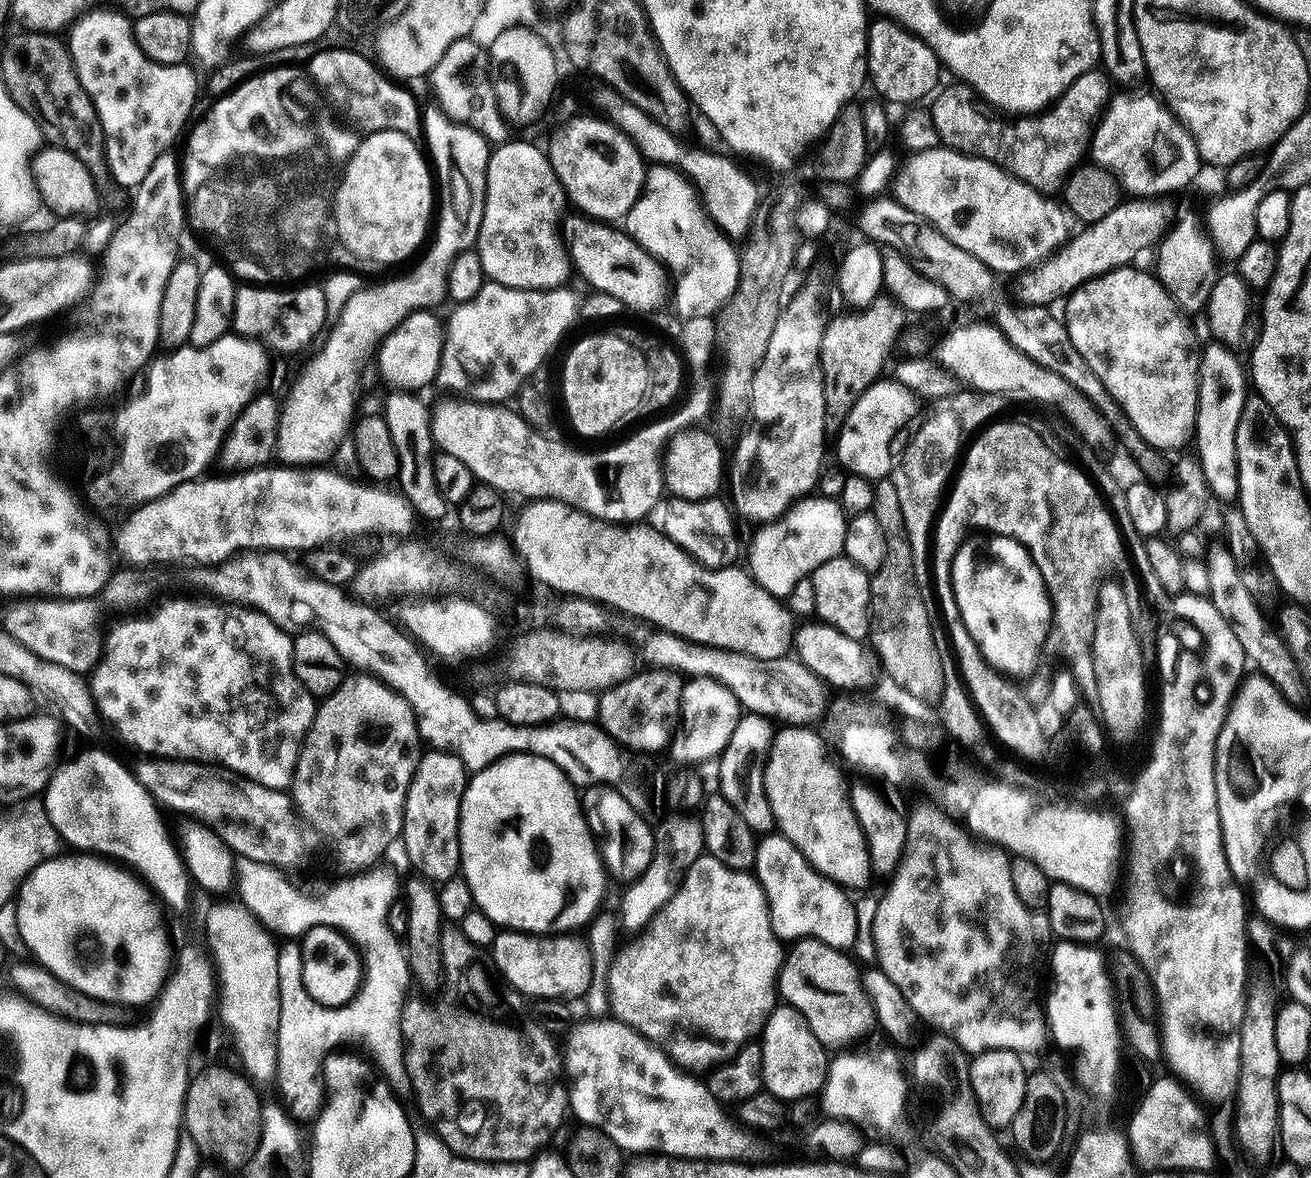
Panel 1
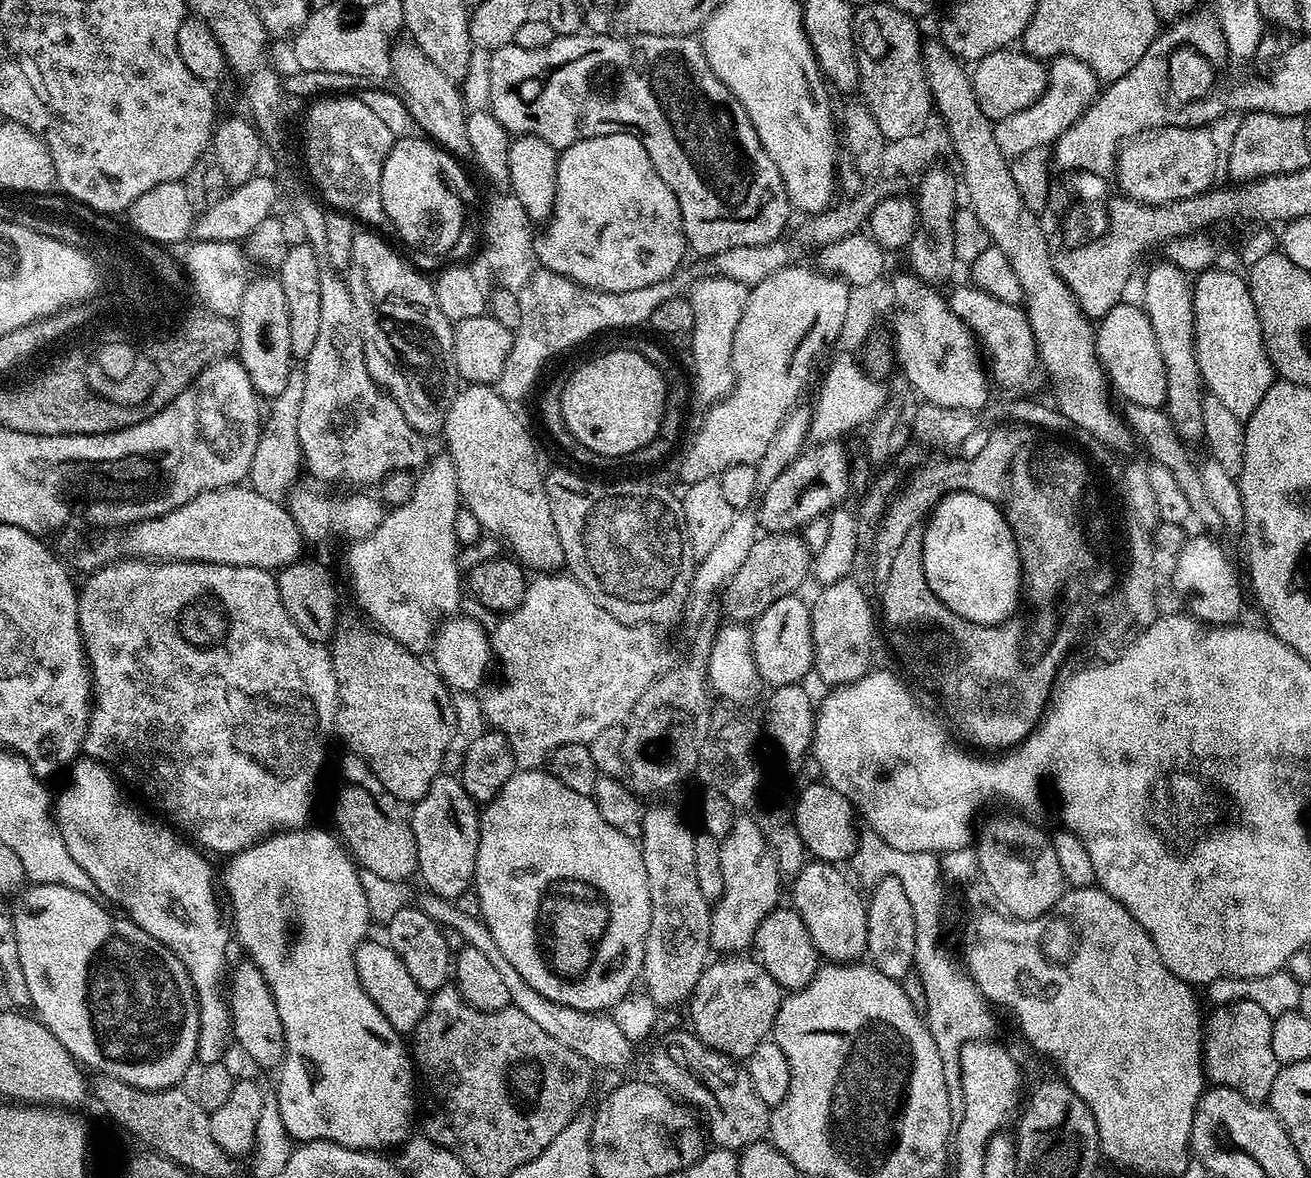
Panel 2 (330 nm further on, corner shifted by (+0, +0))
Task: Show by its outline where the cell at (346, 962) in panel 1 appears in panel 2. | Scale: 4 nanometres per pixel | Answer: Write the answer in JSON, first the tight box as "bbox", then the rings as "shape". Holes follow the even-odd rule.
{"bbox":[356,939,429,1034],"shape":[[[365,939],[364,943],[356,947],[356,969],[360,984],[366,994],[370,994],[374,1006],[378,1006],[382,1014],[386,1014],[386,1022],[390,1022],[396,1032],[411,1034],[416,1031],[418,1022],[428,1010],[429,993],[421,990],[418,982],[410,978],[410,970],[406,970],[402,958],[398,958],[398,954],[394,954],[387,943],[380,941],[379,944],[372,939]]]}

